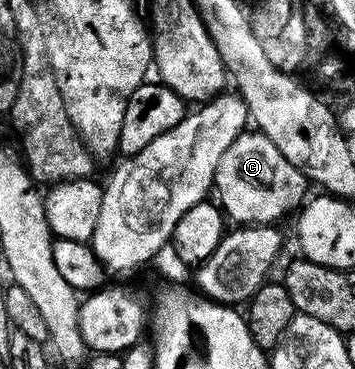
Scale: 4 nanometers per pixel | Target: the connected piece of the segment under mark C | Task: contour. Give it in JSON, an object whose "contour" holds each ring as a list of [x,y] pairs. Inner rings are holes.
{"contour":[[[241,132],[237,134],[236,138],[226,148],[226,152],[222,152],[216,168],[214,194],[220,197],[218,202],[222,207],[223,213],[231,221],[232,218],[236,221],[233,223],[260,224],[256,222],[276,222],[299,200],[302,175],[295,166],[292,166],[280,155],[278,148],[264,134],[259,132],[248,133]]]}

